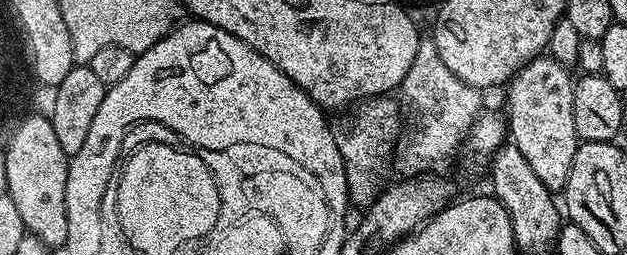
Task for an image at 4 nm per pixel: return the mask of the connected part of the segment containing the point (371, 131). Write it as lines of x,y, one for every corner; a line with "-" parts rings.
392,98
362,99
356,104
352,112
353,116
349,116
349,113
342,114
340,116
342,119
332,124
335,145
339,145
339,153
343,157
343,165
347,173
349,201
354,208
370,207
381,196
383,184
386,182
385,174
388,173
389,163
391,167
391,160
395,155
395,144
403,131
403,119
399,114
398,104
396,102
393,104
389,99

